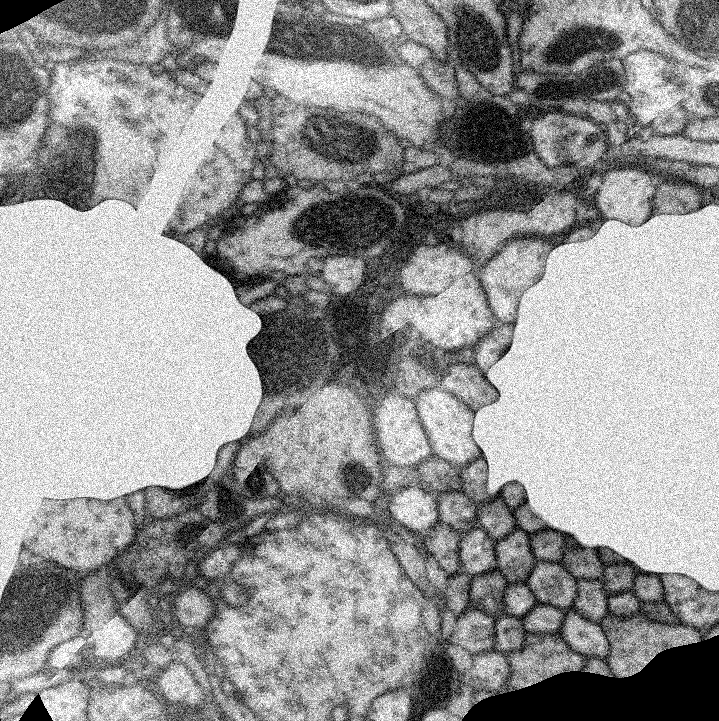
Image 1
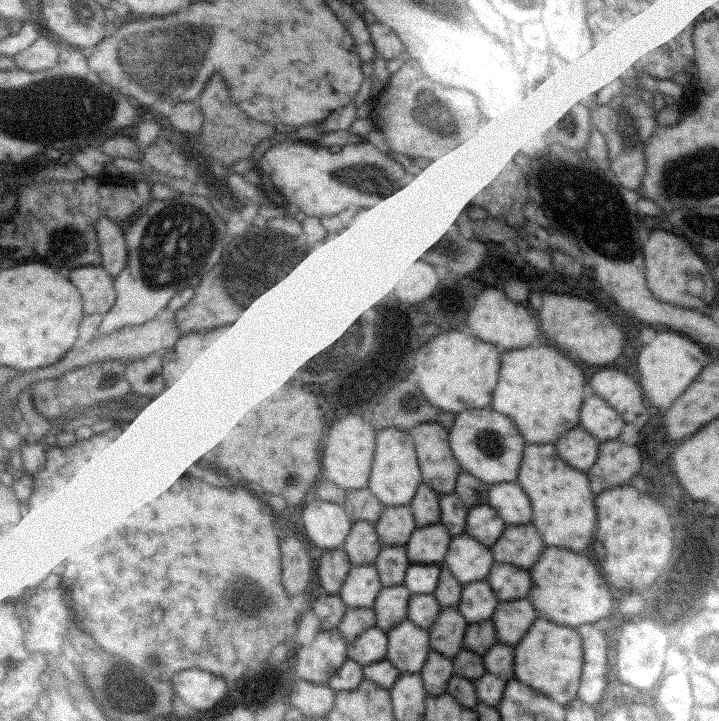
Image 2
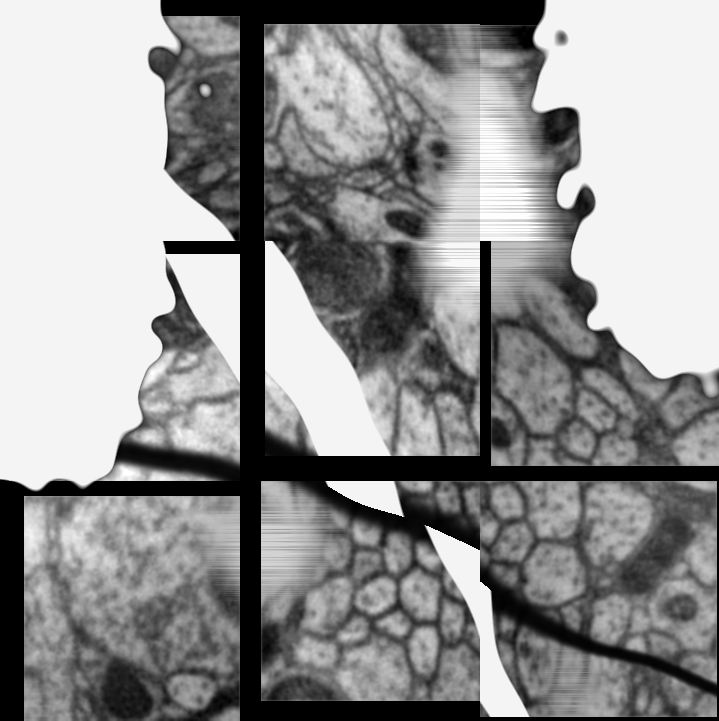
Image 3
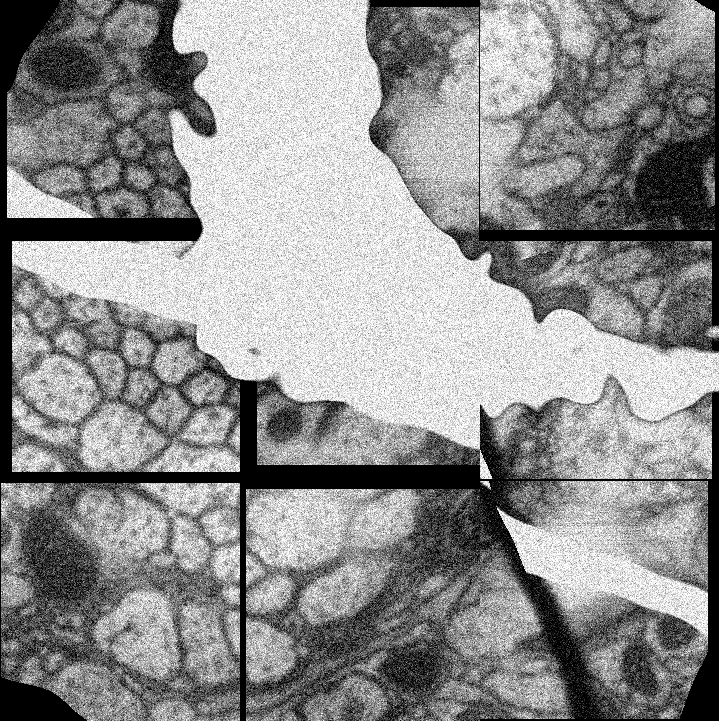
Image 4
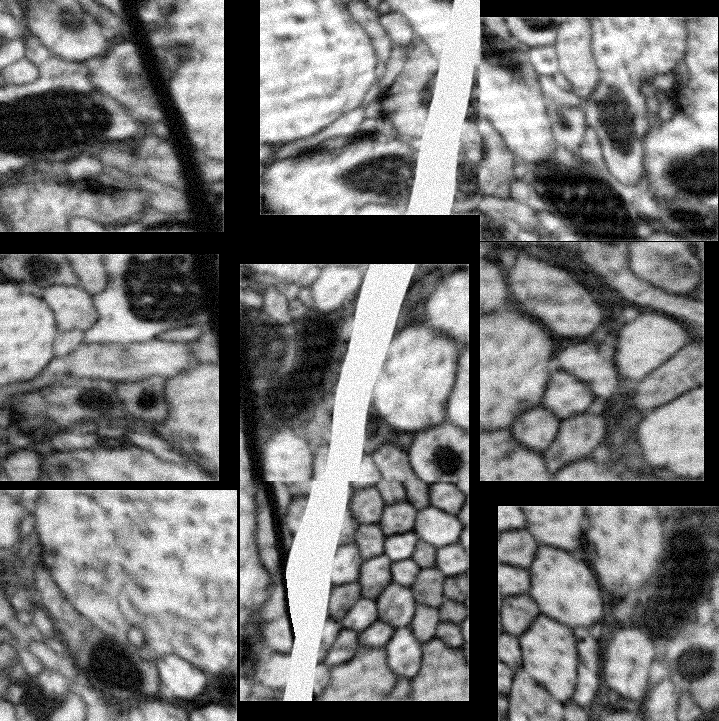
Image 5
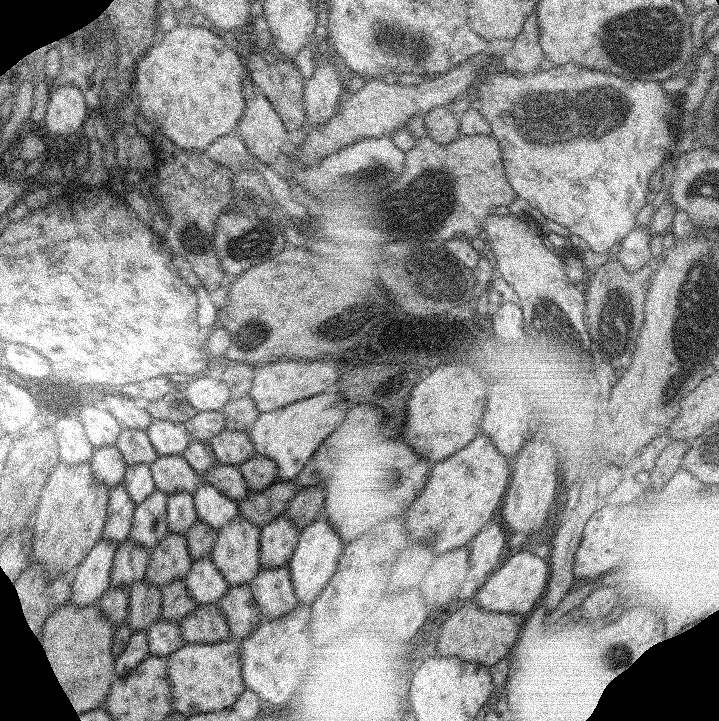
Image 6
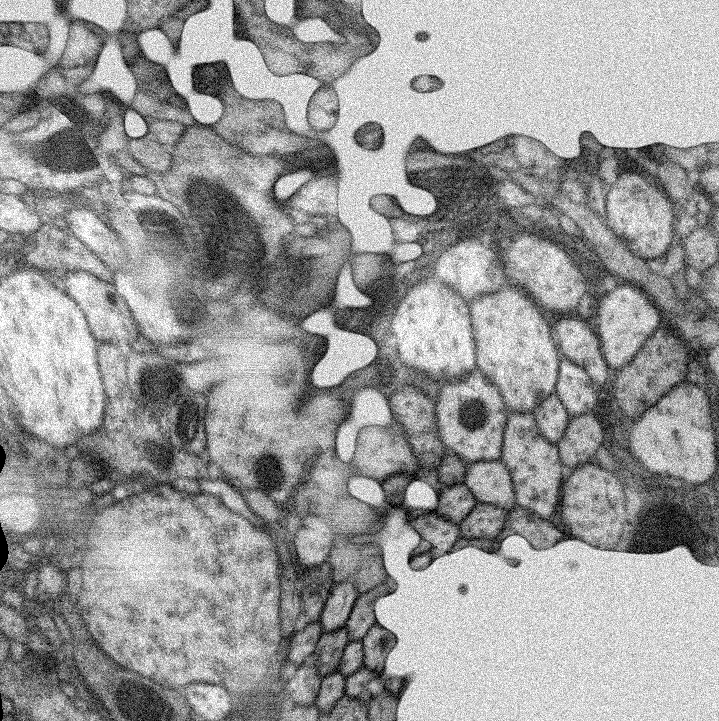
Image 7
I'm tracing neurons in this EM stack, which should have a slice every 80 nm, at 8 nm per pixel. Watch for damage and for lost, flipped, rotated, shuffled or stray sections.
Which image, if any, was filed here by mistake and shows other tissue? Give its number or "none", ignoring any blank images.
none

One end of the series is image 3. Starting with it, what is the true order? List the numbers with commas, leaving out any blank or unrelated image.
3, 2, 5, 1, 4, 7, 6

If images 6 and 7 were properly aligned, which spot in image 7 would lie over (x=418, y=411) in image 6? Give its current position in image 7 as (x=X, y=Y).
(x=423, y=363)

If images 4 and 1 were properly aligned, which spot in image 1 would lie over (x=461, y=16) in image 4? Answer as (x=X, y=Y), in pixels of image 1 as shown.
(x=76, y=587)

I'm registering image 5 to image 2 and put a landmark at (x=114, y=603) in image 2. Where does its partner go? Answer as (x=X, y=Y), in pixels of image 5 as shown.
(x=93, y=568)

